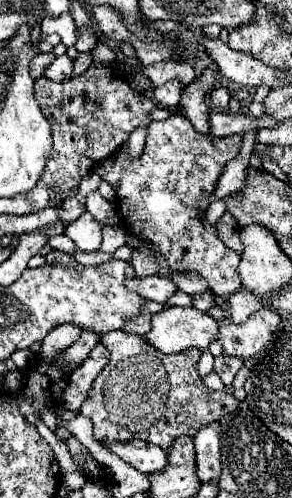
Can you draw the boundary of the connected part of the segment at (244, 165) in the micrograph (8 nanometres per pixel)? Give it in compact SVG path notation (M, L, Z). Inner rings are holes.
M255 131L245 133L243 141L245 141L245 147L241 147L241 153L233 159L233 163L229 163L223 169L223 175L221 175L219 183L217 183L217 191L213 195L213 201L225 197L225 191L241 191L241 189L245 189L249 159L251 159L253 145L255 145Z

